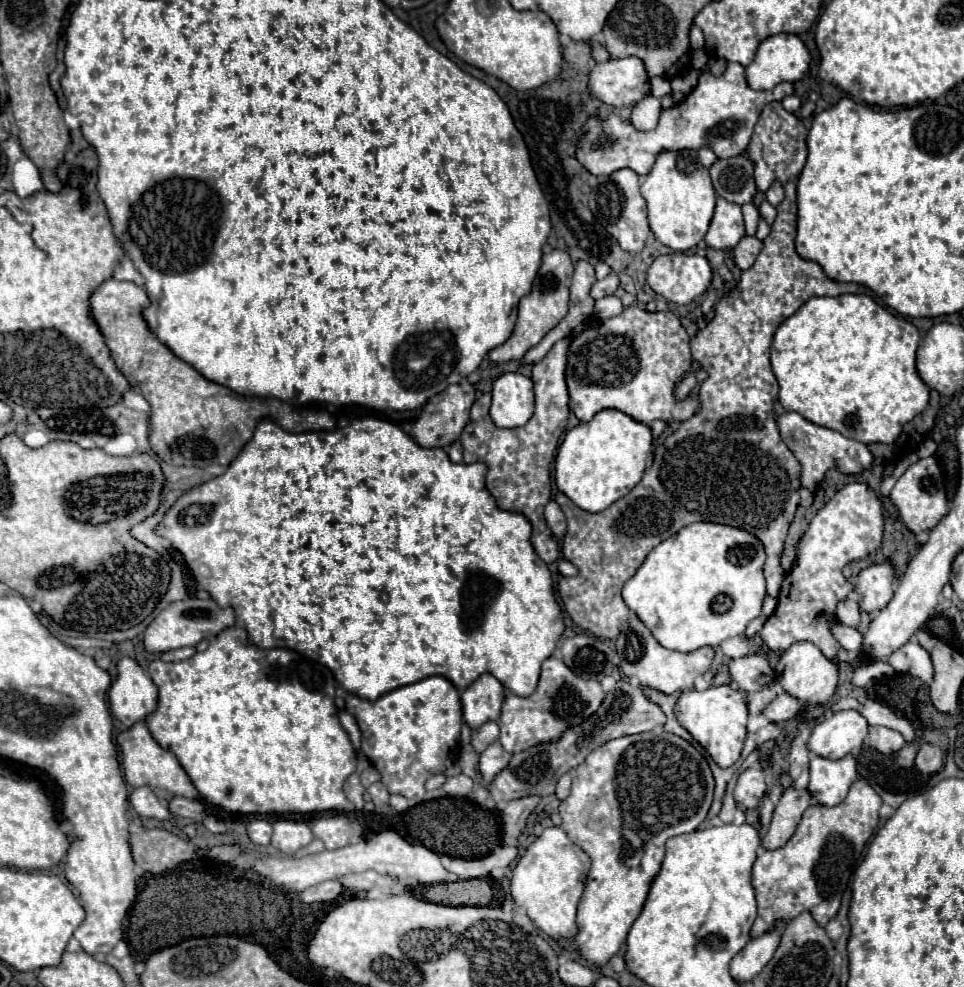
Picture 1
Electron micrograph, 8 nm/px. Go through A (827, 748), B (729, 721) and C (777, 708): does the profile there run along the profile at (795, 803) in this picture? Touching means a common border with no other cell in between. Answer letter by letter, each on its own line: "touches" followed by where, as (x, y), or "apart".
A: apart
B: apart
C: apart

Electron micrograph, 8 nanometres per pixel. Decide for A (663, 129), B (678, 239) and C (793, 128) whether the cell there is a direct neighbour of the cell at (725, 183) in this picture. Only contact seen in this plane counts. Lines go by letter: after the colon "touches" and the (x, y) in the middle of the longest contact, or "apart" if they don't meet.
A: touches (731, 156)
B: touches (712, 183)
C: touches (753, 169)

